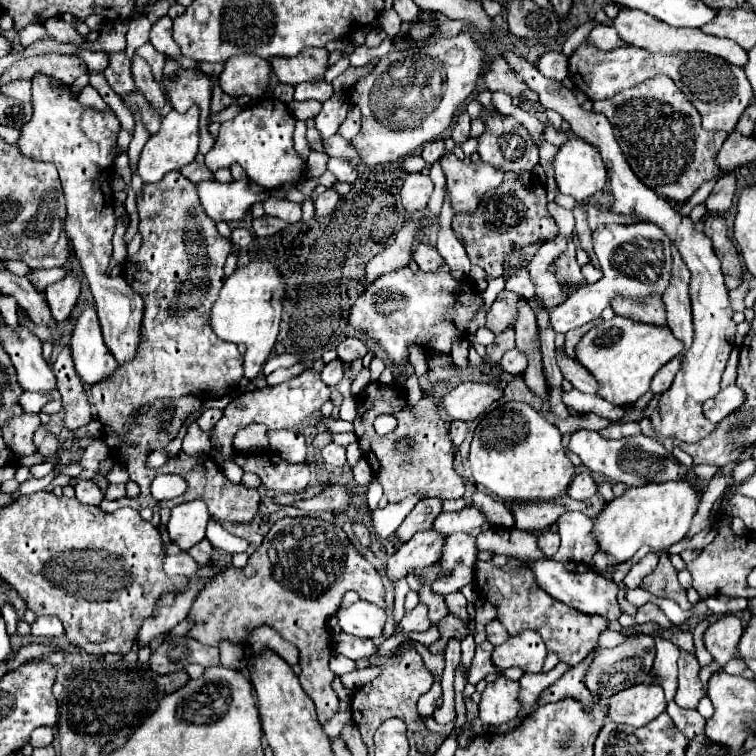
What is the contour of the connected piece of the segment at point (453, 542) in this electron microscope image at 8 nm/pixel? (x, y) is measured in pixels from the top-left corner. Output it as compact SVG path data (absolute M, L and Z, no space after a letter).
M453 534L445 540L441 560L437 562L441 570L453 570L457 564L473 566L477 562L477 542L469 534Z

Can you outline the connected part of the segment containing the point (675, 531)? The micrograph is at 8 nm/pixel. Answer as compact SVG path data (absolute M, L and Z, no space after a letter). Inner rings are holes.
M687 480L627 488L621 498L615 498L603 508L595 520L593 534L599 546L621 562L633 558L641 546L649 546L653 552L659 552L685 538L699 502L701 492Z

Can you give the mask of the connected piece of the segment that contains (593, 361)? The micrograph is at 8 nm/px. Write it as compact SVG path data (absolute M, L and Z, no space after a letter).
M613 316L601 326L591 328L583 340L577 344L577 360L595 376L599 382L599 396L615 406L631 406L641 398L659 372L669 360L679 356L683 350L681 340L673 336L669 326L641 324L623 316Z

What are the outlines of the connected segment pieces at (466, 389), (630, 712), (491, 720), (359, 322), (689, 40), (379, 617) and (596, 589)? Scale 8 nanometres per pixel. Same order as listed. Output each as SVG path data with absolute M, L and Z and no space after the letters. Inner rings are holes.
M463 382L443 396L439 408L449 420L475 420L501 396L503 390L495 384Z
M637 684L623 692L617 692L609 700L609 720L645 726L661 712L665 712L665 696L663 688L657 684Z
M503 674L495 682L487 684L479 704L481 722L487 726L499 726L513 720L521 710L521 702L517 700L517 696L519 682L509 680Z
M443 266L437 274L399 268L381 274L363 290L363 294L351 306L349 324L365 330L389 354L391 364L397 364L401 370L407 370L409 364L405 364L405 360L409 344L449 352L451 342L465 334L471 318L481 306L483 304L475 286L471 286L469 282L457 282L449 274L447 266Z
M623 8L621 14L615 18L615 30L619 32L621 40L625 40L631 46L645 48L647 52L669 52L669 54L673 54L673 52L707 52L707 54L719 56L719 58L727 60L729 64L735 64L741 68L747 64L747 52L741 50L741 46L737 46L733 40L709 36L709 34L705 34L701 30L693 30L693 28L675 28L641 10Z
M363 600L355 602L345 610L339 610L337 618L343 632L359 638L379 638L387 622L385 610L381 610L379 606L367 604Z
M543 558L543 560L533 562L529 568L535 572L537 584L547 594L551 594L555 600L561 600L563 604L567 604L575 610L581 610L585 614L599 614L599 616L605 616L607 620L619 620L621 606L617 602L617 584L609 582L605 576L597 574L591 566L579 564L579 562L561 564L551 558Z

